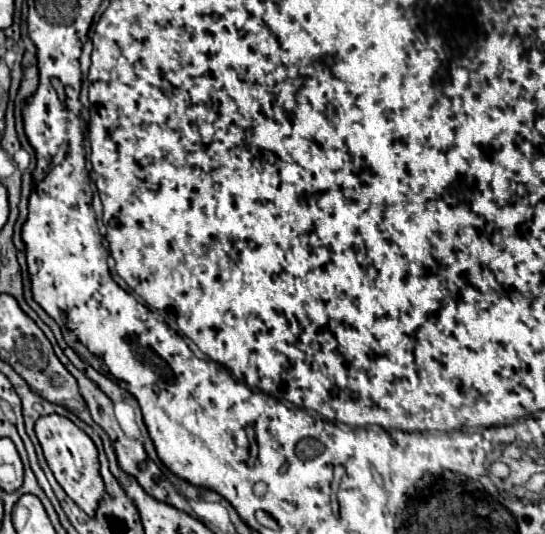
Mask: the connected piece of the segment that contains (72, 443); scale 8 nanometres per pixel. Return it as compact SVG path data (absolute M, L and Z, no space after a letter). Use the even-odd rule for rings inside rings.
M61 415L39 417L35 421L35 435L41 443L45 461L53 471L57 483L77 503L79 509L83 509L87 515L95 515L99 499L105 495L105 487L99 475L99 459L93 441L81 429L77 429L77 425L73 425L67 417Z

